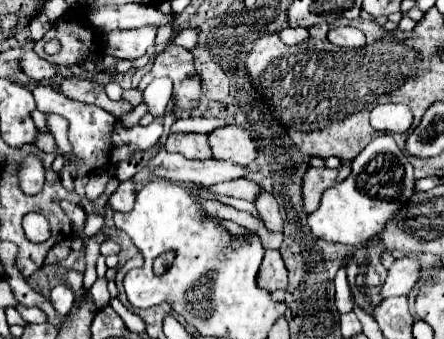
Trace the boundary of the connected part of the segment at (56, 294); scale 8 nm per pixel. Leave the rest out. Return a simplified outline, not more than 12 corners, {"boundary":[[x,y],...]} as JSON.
{"boundary":[[66,285],[50,291],[50,303],[60,317],[72,309],[74,293]]}

